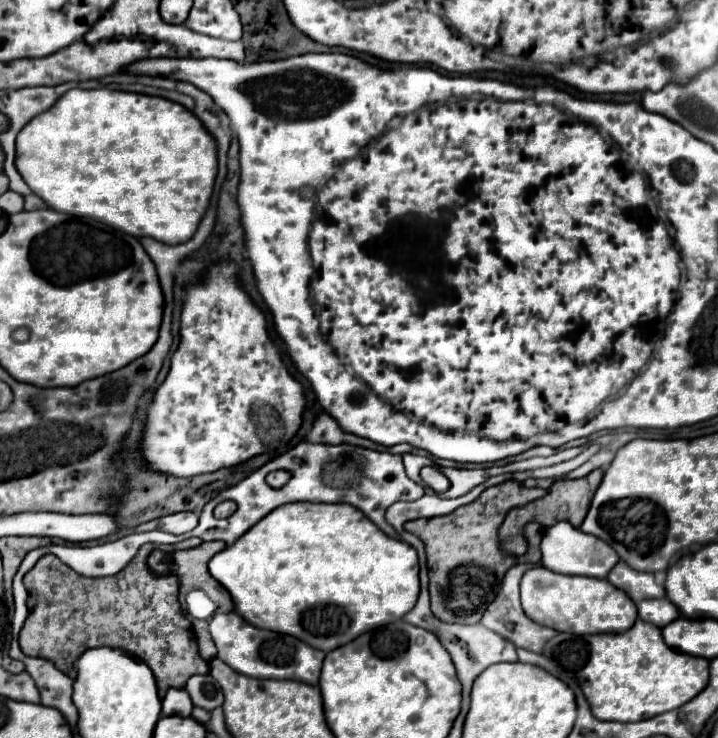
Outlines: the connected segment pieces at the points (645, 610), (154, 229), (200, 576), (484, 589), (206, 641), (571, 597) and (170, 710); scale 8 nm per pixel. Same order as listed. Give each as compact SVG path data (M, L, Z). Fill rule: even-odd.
M657 598L657 600L643 600L637 604L639 608L639 618L647 620L659 628L671 624L679 616L677 608L671 604L669 598Z
M71 90L63 94L55 106L51 106L47 112L41 112L23 128L17 136L17 154L15 154L15 168L31 188L49 208L57 212L67 212L73 216L85 216L93 218L97 222L103 222L115 230L123 230L135 238L151 236L155 240L163 240L165 244L181 244L183 240L189 240L195 234L195 228L199 226L199 220L203 218L203 212L209 206L209 198L213 194L213 184L217 176L217 152L215 152L215 140L207 136L207 130L199 120L195 120L195 114L183 108L177 102L159 98L159 96L147 96L147 94L133 94L133 92L119 92L119 90Z
M203 542L201 546L197 548L191 548L191 550L177 550L173 554L165 554L165 552L155 552L153 556L149 556L149 566L153 572L159 572L159 574L175 574L179 578L179 602L185 604L185 596L187 592L195 590L195 588L201 588L209 594L209 598L217 604L217 612L231 612L233 610L233 600L229 596L229 592L209 574L207 570L207 562L225 548L225 542Z
M507 480L503 484L487 488L475 502L457 508L451 514L435 518L419 518L405 524L407 532L419 536L425 542L431 612L441 622L477 624L487 606L495 600L505 572L519 562L537 564L541 560L539 542L543 536L543 528L539 524L533 524L533 538L529 540L529 550L523 556L507 554L499 548L499 526L511 508L543 498L545 494L547 490L543 488L525 488L515 480Z
M193 620L193 628L195 628L195 636L197 636L197 642L199 642L199 652L203 656L203 660L213 660L217 650L215 650L215 644L211 640L211 634L207 630L209 626L209 620Z
M535 566L523 576L521 604L527 616L537 624L571 634L625 632L637 620L637 608L633 600L607 580L589 576L565 576L545 566Z
M169 688L163 700L163 716L191 716L193 702L183 688Z

